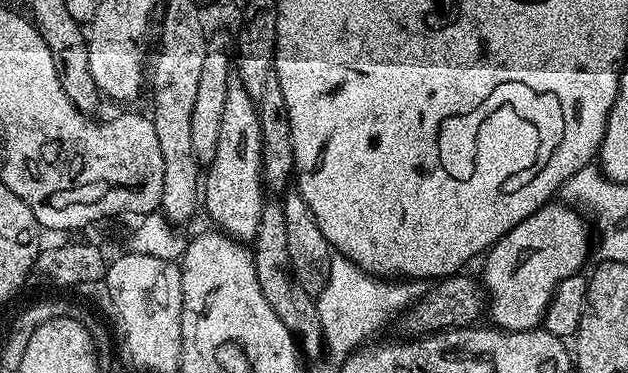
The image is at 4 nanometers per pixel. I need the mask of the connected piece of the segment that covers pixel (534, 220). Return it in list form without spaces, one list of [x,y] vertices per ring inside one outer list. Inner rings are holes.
[[[550,201],[535,213],[531,213],[531,217],[519,221],[515,229],[511,229],[494,247],[489,248],[484,256],[485,268],[482,269],[480,278],[487,296],[487,319],[489,315],[488,322],[492,326],[502,331],[531,331],[542,326],[545,310],[559,281],[578,274],[589,251],[591,255],[591,227],[587,219],[585,224],[584,218],[586,216],[578,208],[561,201]]]

